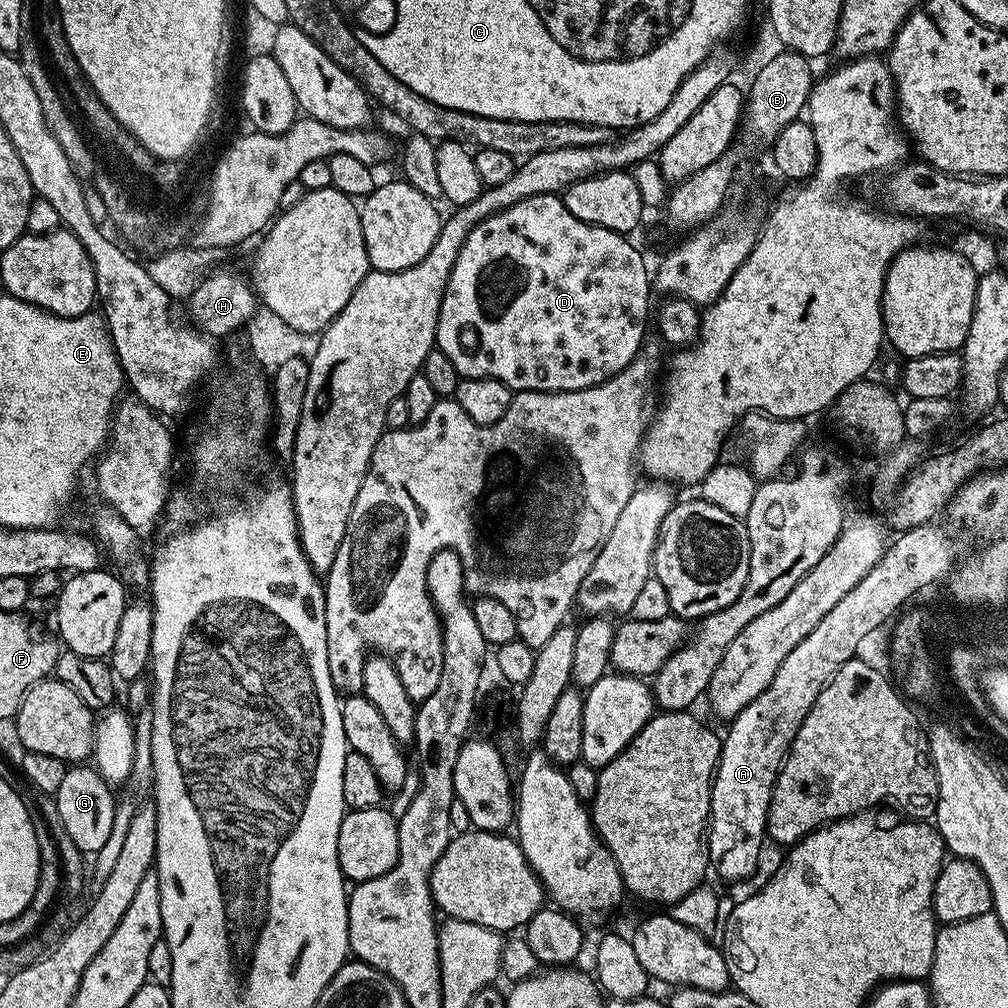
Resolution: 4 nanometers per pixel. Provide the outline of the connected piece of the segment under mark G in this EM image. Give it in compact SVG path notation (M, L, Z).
M92 766L69 767L66 778L62 778L62 786L58 786L58 790L54 793L56 800L54 815L62 818L62 826L66 826L70 842L74 842L74 846L78 846L80 852L95 854L109 841L118 801L117 793L112 792L115 792L113 785Z

